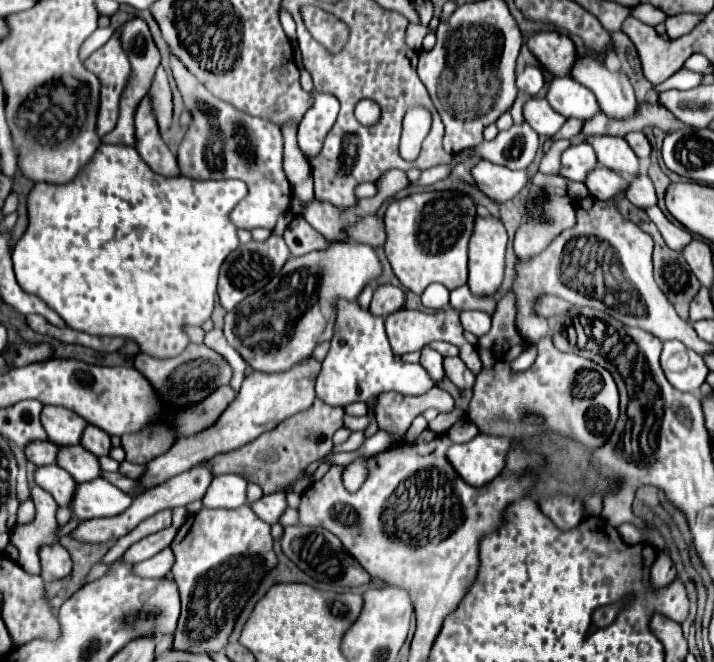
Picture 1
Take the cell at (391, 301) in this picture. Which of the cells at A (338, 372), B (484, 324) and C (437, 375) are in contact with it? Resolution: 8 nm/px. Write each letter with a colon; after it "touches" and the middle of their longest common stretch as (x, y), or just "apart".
A: touches (375, 315)
B: apart
C: apart

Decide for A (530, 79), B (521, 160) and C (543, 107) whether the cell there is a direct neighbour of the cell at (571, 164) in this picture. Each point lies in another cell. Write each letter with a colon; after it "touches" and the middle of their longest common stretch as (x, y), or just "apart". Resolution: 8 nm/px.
A: apart
B: apart
C: apart

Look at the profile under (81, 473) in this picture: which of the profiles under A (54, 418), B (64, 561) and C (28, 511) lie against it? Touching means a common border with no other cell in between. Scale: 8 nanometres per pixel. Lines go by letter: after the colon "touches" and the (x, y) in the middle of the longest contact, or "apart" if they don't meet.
A: touches (69, 445)
B: apart
C: apart

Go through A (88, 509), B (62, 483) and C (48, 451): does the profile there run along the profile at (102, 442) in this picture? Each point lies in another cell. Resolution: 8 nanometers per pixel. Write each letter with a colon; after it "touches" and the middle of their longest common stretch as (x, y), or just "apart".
A: apart
B: apart
C: apart

